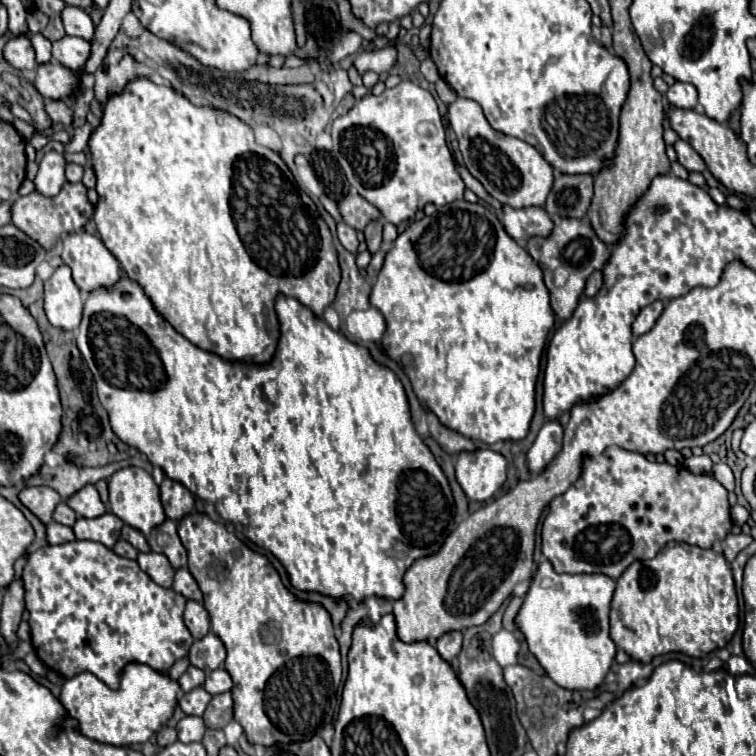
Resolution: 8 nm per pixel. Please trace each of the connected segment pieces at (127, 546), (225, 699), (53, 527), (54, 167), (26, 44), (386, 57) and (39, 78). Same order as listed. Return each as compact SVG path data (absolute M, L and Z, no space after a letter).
M119 539L119 541L113 545L113 551L115 551L117 555L121 555L121 557L127 557L127 559L137 559L137 555L139 555L139 551L137 551L131 543L127 543L125 539Z
M231 691L215 695L211 699L205 715L203 715L205 725L209 729L223 729L231 719L233 719L233 697L231 697Z
M55 521L47 525L47 541L51 545L61 545L61 543L67 543L67 541L73 541L73 539L75 539L75 533L73 533L71 527L55 523Z
M57 151L43 155L39 163L39 173L35 177L35 189L45 197L55 197L65 183L65 159Z
M25 35L11 37L11 39L5 43L5 47L3 47L3 57L5 57L5 61L7 61L13 69L19 69L19 71L35 69L35 67L37 67L33 45L31 45L31 41L29 41Z
M389 43L381 49L371 49L371 51L363 51L357 55L355 59L355 67L359 73L365 71L375 71L375 73L387 73L393 65L397 63L397 47L395 43Z
M43 63L37 67L33 87L43 99L67 99L71 93L79 93L79 79L73 71L65 71L61 63Z

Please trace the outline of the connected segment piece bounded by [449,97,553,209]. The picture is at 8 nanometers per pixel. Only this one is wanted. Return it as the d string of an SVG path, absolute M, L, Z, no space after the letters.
M459 97L449 105L449 125L457 135L463 165L485 187L485 191L509 207L543 207L553 187L553 167L541 157L541 153L529 143L497 133L483 115L483 109L471 101Z

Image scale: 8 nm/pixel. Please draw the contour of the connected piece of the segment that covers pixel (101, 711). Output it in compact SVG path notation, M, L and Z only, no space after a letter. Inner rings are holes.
M127 663L119 677L119 687L111 689L93 673L81 673L65 681L61 691L61 703L71 717L79 721L79 731L99 743L109 745L135 745L145 743L161 725L165 725L175 707L181 687L169 673L161 673L143 663Z

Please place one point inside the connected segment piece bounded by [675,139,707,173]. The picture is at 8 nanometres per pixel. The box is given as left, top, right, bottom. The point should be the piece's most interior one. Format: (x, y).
(687, 157)

